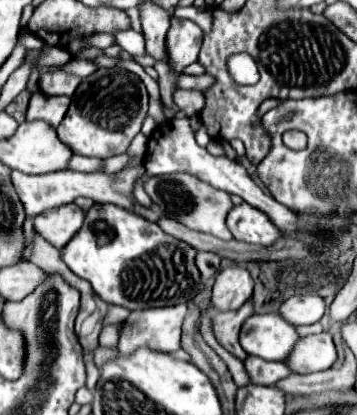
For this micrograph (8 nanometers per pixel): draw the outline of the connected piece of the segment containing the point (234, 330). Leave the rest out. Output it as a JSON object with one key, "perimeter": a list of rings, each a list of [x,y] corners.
{"perimeter":[[[248,299],[240,309],[236,311],[226,311],[226,313],[212,313],[214,327],[216,327],[216,339],[220,341],[220,345],[224,345],[232,355],[236,355],[238,359],[246,359],[248,353],[242,349],[238,337],[240,337],[240,329],[242,323],[254,315],[254,301]]]}

